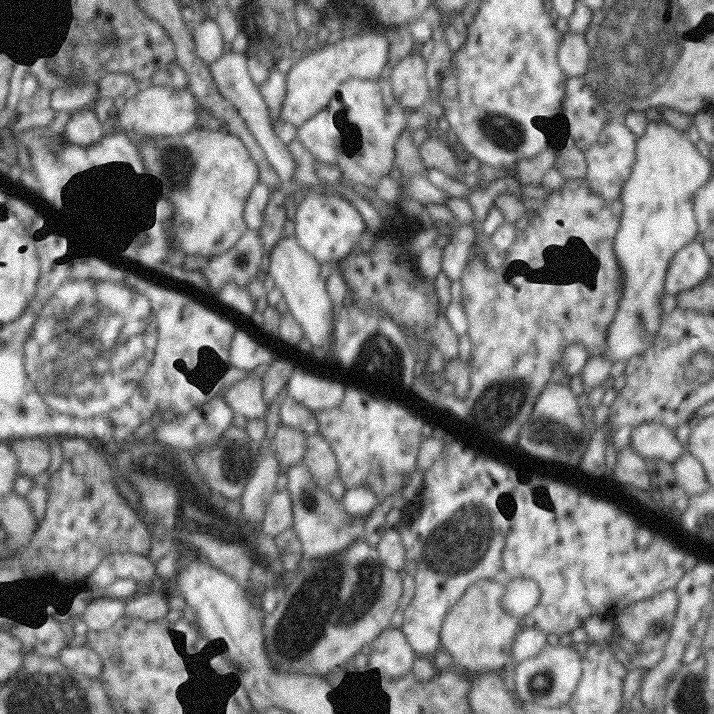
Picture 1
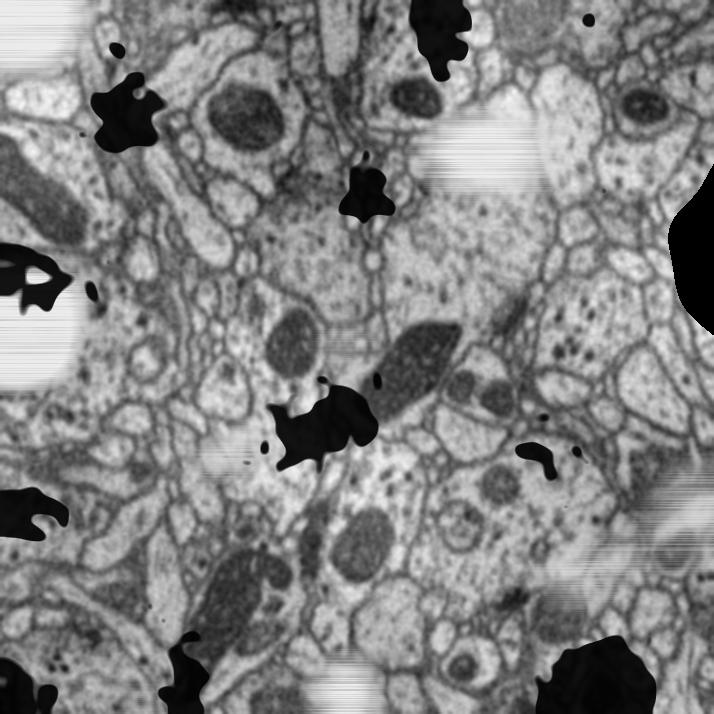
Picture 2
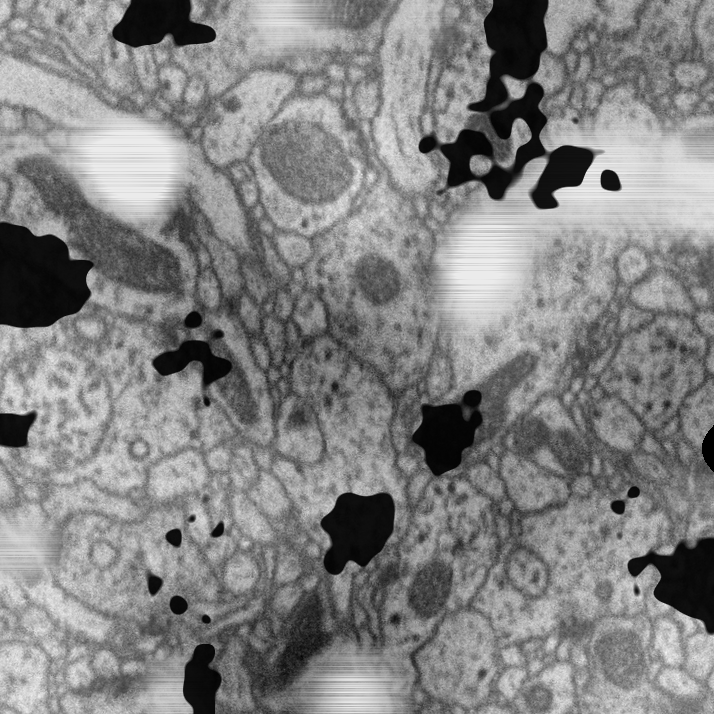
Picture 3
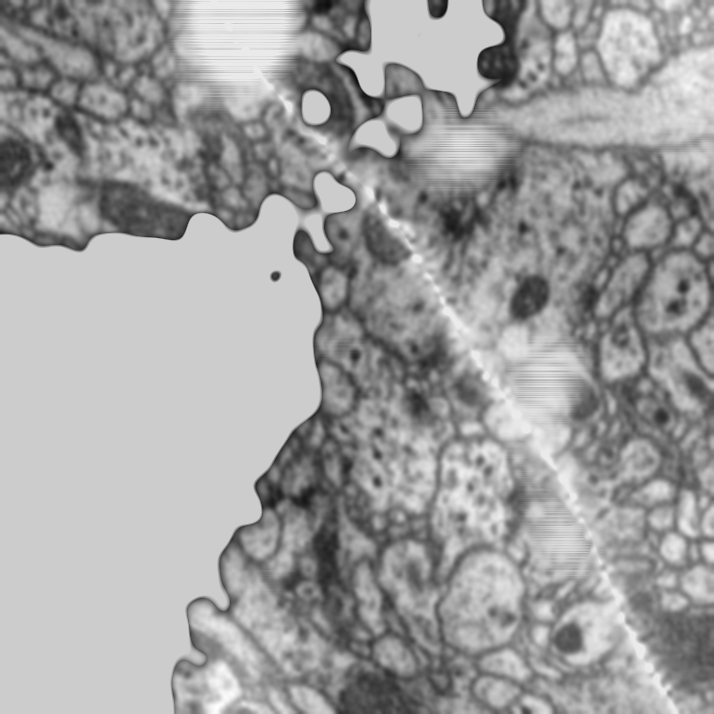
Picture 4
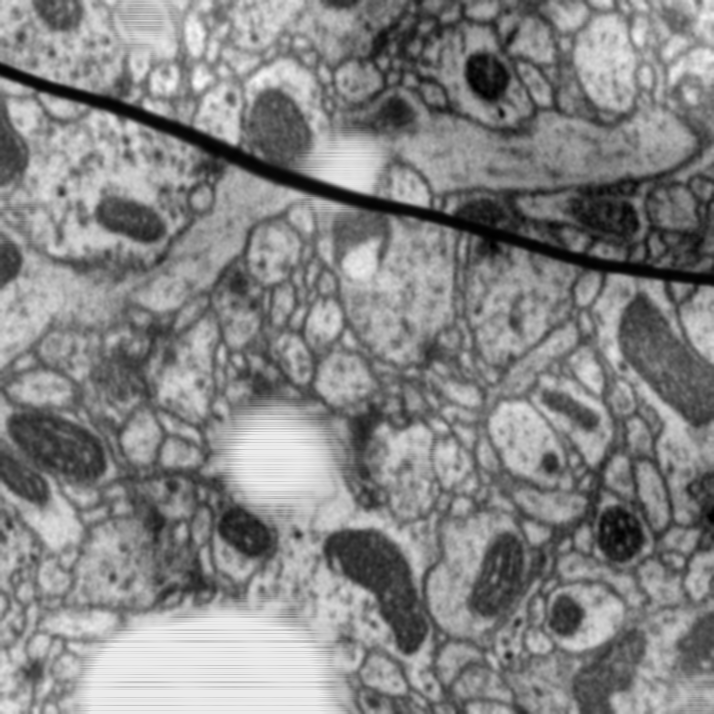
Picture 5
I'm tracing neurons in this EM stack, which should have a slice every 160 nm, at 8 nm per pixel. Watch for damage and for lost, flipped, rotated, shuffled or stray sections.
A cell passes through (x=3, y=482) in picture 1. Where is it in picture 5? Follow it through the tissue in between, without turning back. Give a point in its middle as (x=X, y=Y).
(x=97, y=623)

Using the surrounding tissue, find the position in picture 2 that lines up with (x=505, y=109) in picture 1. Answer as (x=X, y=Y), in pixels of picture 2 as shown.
(x=402, y=74)

